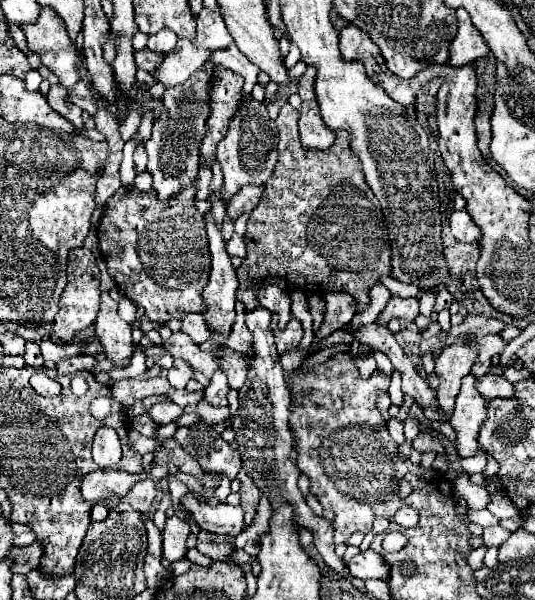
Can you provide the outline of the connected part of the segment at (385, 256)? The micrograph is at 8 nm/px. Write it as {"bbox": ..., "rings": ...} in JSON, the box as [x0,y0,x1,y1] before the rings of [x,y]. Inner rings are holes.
{"bbox":[237,104,391,310],"rings":[[[285,104],[277,116],[279,162],[273,178],[265,184],[263,196],[247,222],[247,258],[237,270],[241,282],[237,290],[237,300],[243,302],[247,310],[257,308],[257,290],[265,284],[277,284],[287,294],[291,294],[293,290],[301,290],[307,296],[349,292],[363,310],[363,306],[369,304],[369,288],[377,284],[381,276],[391,274],[391,246],[379,202],[375,200],[375,194],[363,178],[361,160],[357,160],[357,156],[349,148],[349,134],[335,132],[335,142],[327,150],[303,150],[297,132],[297,116],[299,112],[293,110],[291,104]],[[249,278],[255,278],[257,284],[249,286]]]}

